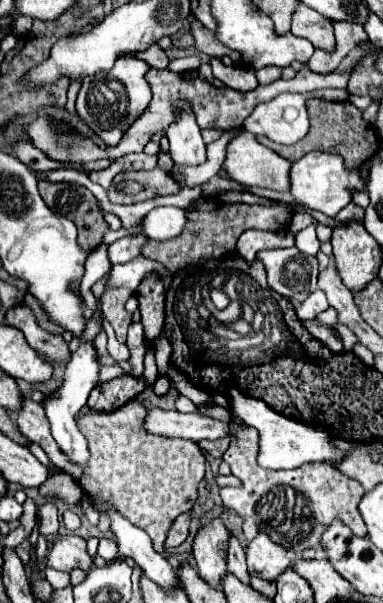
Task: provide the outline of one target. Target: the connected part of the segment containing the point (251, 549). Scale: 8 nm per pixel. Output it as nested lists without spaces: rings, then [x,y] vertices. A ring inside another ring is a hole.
[[[258,533],[246,547],[248,571],[250,575],[258,575],[268,581],[276,581],[276,577],[290,567],[290,559],[286,549],[274,543],[266,533]]]

